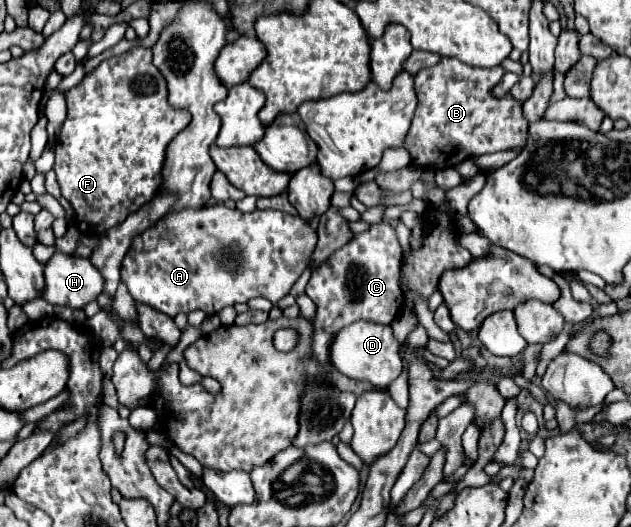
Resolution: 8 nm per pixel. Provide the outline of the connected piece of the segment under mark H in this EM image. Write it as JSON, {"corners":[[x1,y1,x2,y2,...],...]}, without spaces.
{"corners":[[57,252,45,264,45,300,83,310,105,290,105,278,87,258]]}

